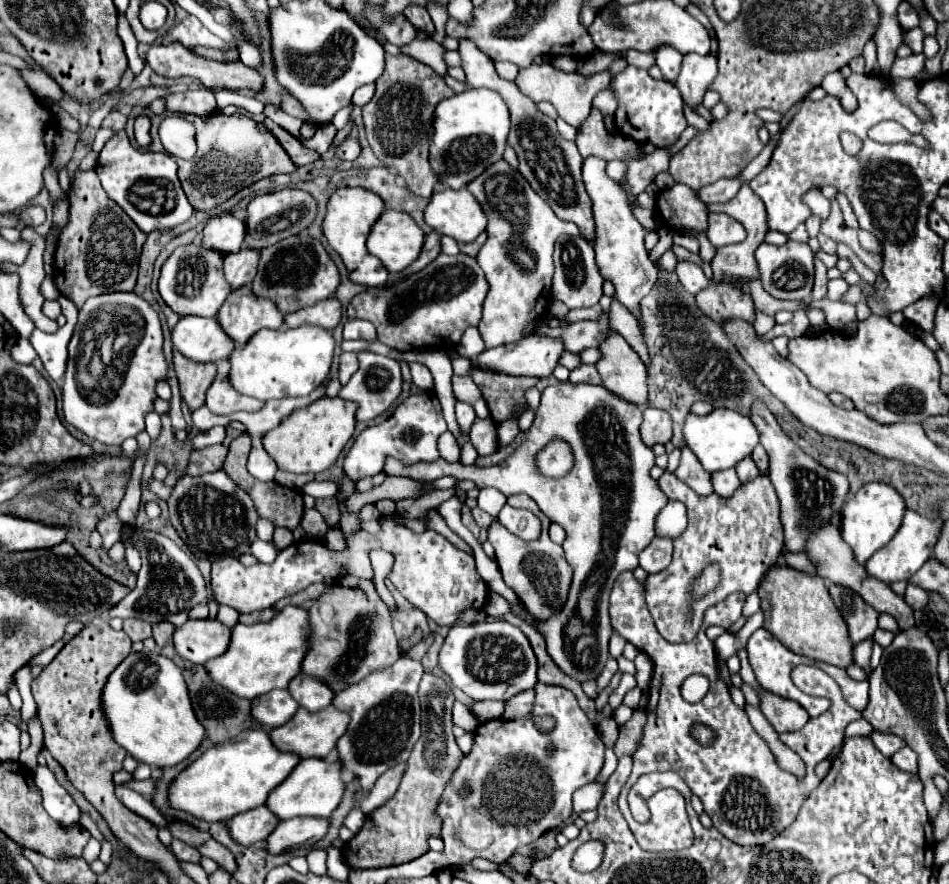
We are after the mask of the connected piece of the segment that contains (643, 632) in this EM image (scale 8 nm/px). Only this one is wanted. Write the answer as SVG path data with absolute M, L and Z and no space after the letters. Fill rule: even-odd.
M625 571L617 577L617 581L613 585L611 609L609 609L613 631L617 631L625 641L633 643L645 655L649 655L655 665L651 689L649 689L649 701L647 701L647 723L643 727L639 747L633 753L633 761L635 761L633 771L619 795L621 813L635 835L637 843L645 851L685 849L693 843L693 831L691 831L691 825L687 819L685 801L683 801L681 793L653 795L647 803L649 811L651 811L649 821L639 823L633 818L629 805L627 805L627 793L641 775L651 773L651 771L679 773L683 777L683 781L689 785L689 789L693 793L697 793L697 797L701 799L701 803L705 807L705 813L713 819L713 827L719 829L719 833L723 833L729 841L743 845L743 847L765 845L769 839L775 837L775 833L779 833L783 829L781 821L779 821L781 807L779 807L777 799L781 799L781 795L793 795L793 811L799 809L801 803L805 801L805 797L809 797L809 793L813 789L817 789L817 785L821 783L821 779L815 775L815 765L821 763L823 759L827 759L829 753L843 743L843 739L845 739L843 733L845 733L847 723L861 717L859 711L855 711L853 707L849 707L843 701L839 685L827 673L823 673L817 667L807 667L807 665L799 665L793 669L791 679L801 691L809 695L821 695L831 701L831 707L827 709L827 713L811 719L811 723L819 721L819 729L817 729L819 741L815 741L817 743L815 749L811 749L811 745L809 745L803 751L799 751L799 755L805 759L805 765L807 765L807 777L803 781L799 781L795 775L777 767L775 757L769 751L767 743L751 727L745 711L739 709L731 701L729 687L723 681L713 677L707 695L699 703L687 703L681 697L681 683L697 671L715 671L713 663L715 663L717 655L715 655L713 641L709 641L705 635L705 629L709 625L723 625L723 627L733 625L733 621L737 621L741 617L743 603L745 603L745 593L729 595L727 599L723 599L715 607L705 611L703 625L701 625L699 633L695 635L695 639L691 639L687 643L669 643L659 635L659 631L653 623L653 617L645 605L645 583L637 581L631 571ZM697 723L711 725L711 729L715 731L715 741L711 745L701 745L697 739L691 737L691 725L697 725ZM659 753L663 753L661 761L657 759Z

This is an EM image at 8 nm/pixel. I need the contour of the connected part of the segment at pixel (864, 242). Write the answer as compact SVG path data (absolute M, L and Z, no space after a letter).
M859 231L859 243L861 243L861 247L863 247L865 251L869 251L869 253L881 253L881 243L879 243L879 239L877 239L873 233L869 233L869 231Z

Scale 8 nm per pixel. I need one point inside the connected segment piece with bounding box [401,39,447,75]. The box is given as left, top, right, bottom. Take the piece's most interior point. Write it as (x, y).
(430, 52)

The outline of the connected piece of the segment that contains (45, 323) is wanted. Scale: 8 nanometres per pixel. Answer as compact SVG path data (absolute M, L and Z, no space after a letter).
M25 227L21 231L21 237L23 237L23 241L27 241L31 245L31 251L29 251L25 263L19 267L21 305L37 329L41 329L45 333L55 333L59 329L59 325L53 319L45 317L41 311L41 305L45 301L41 295L41 283L45 279L45 271L43 271L45 237L41 237L33 227Z

